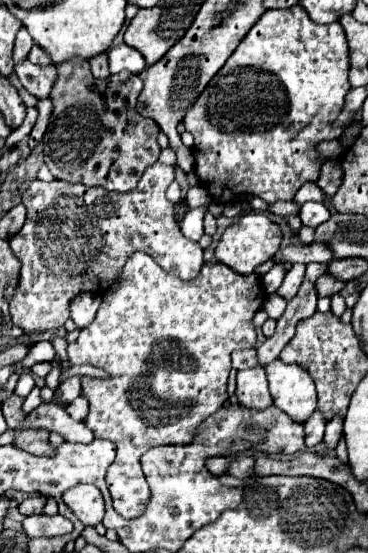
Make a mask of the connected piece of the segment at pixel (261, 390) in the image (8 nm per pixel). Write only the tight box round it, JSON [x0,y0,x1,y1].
[236,366,272,408]

